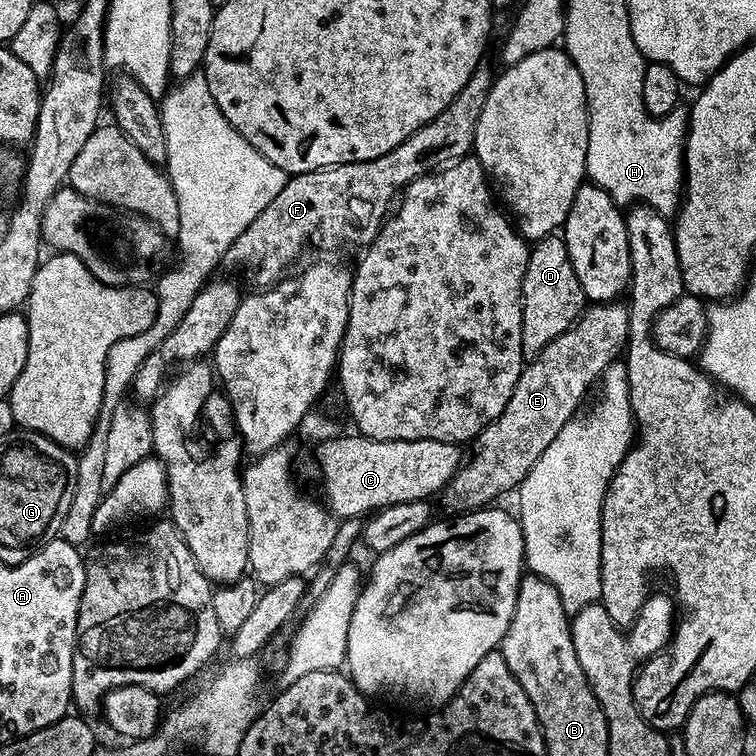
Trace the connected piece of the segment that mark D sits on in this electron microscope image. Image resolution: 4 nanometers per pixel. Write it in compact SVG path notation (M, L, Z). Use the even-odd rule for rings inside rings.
M553 234L544 236L531 245L526 262L526 274L522 278L522 350L531 358L554 342L574 323L586 307L586 297L574 274L574 262L566 250L563 239Z

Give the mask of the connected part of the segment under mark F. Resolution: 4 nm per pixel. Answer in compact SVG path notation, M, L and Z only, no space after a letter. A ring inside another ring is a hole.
M482 62L470 74L470 82L458 90L454 102L394 150L373 160L335 164L309 172L297 172L284 181L282 190L270 206L234 238L226 250L222 264L237 268L244 275L243 283L252 290L263 290L279 284L289 275L292 263L313 244L320 252L340 252L343 248L363 250L374 242L390 215L394 201L410 182L438 172L473 151L478 118L492 89L494 71ZM392 204L392 205L391 205ZM389 207L389 208L388 208Z

